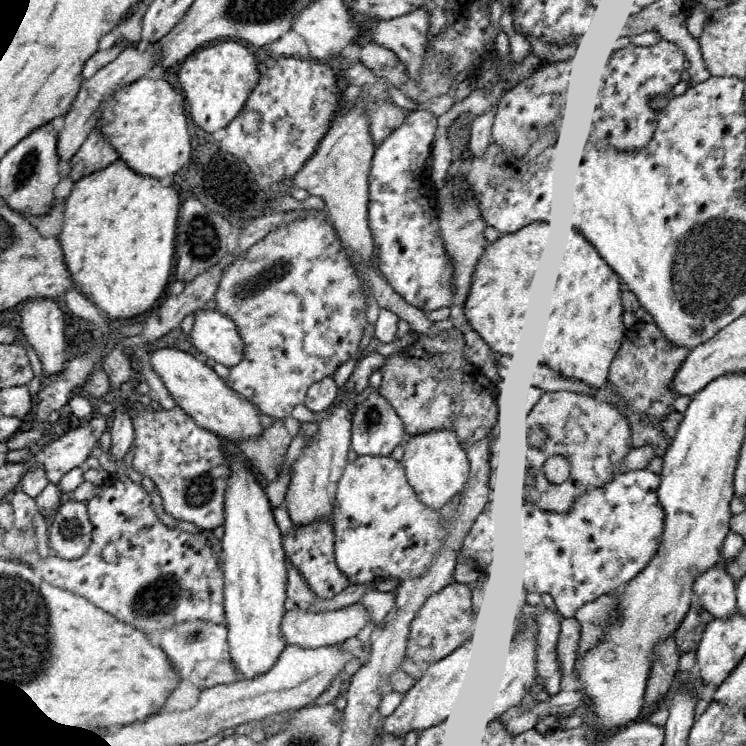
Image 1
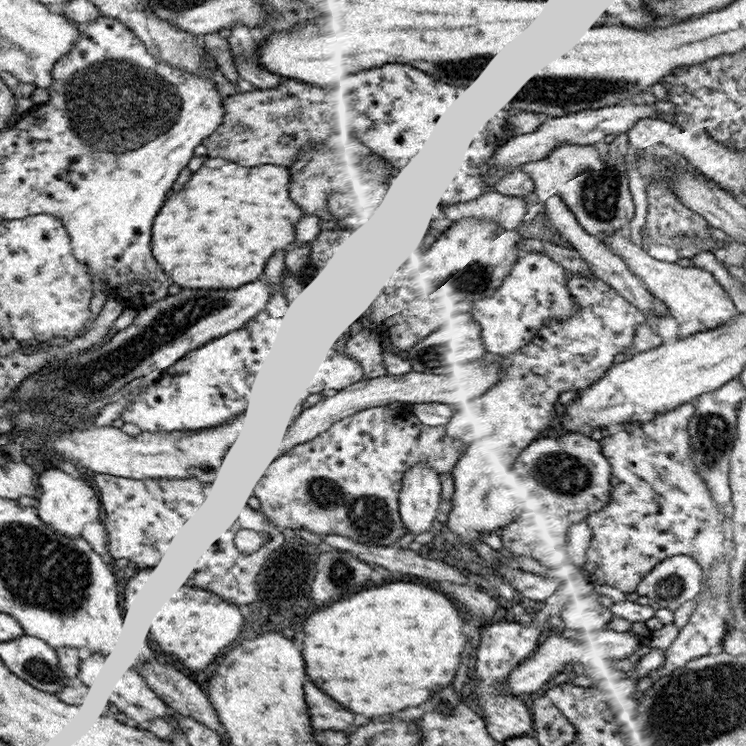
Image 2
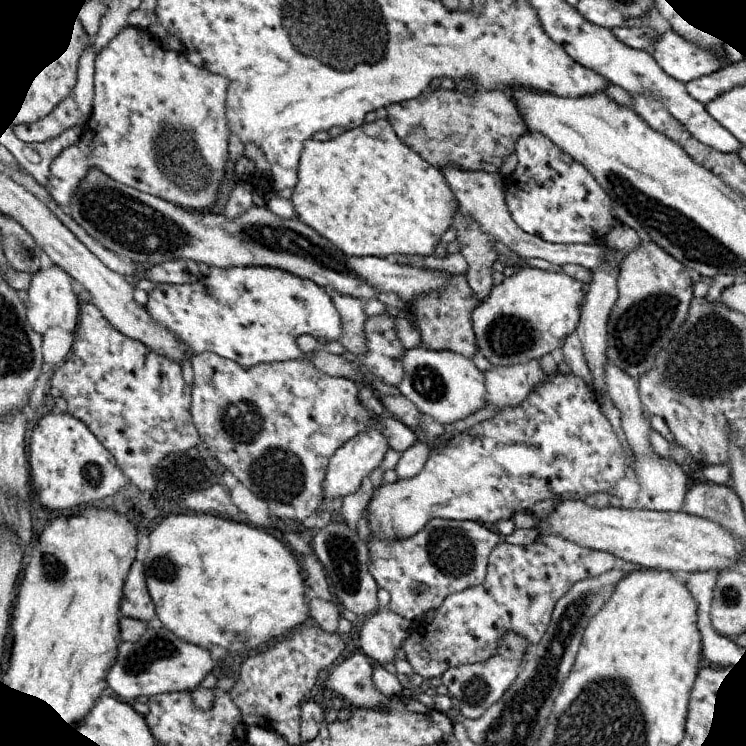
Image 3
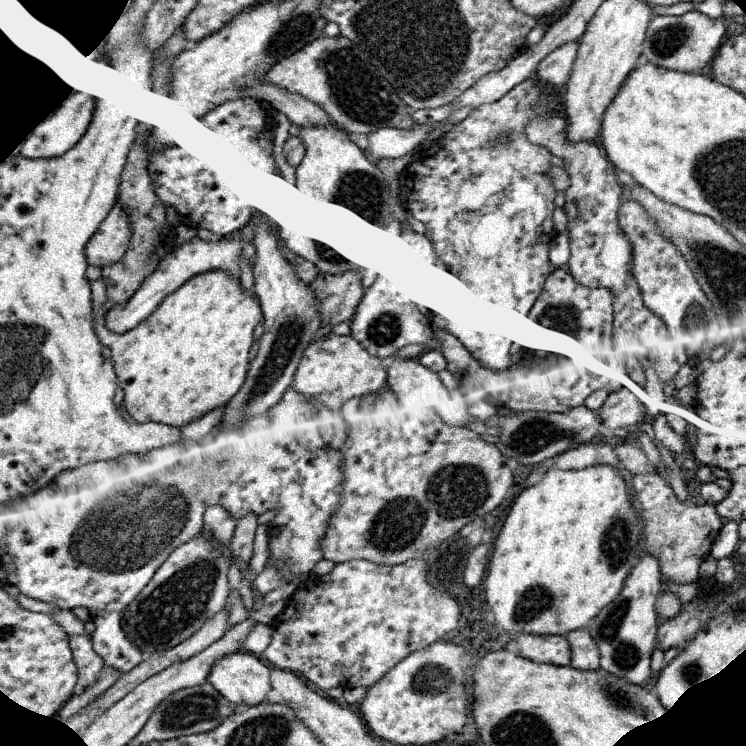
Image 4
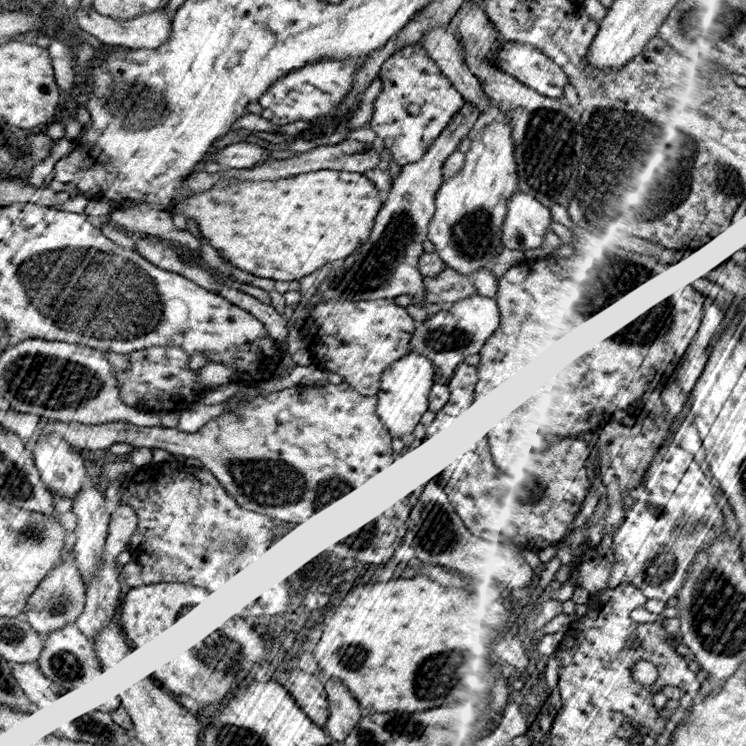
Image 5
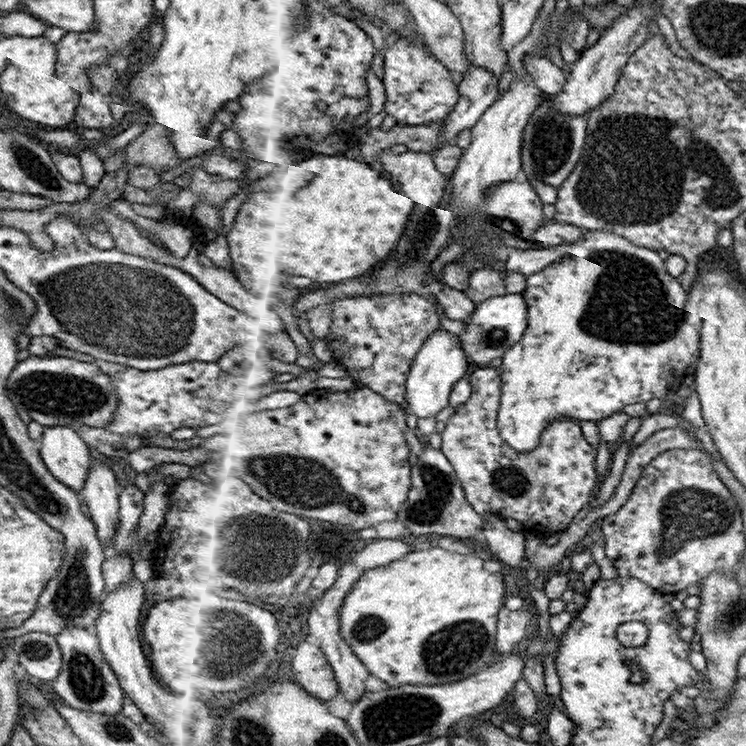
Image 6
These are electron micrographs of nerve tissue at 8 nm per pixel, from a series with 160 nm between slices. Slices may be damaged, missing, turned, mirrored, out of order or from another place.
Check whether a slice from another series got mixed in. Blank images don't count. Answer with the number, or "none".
none

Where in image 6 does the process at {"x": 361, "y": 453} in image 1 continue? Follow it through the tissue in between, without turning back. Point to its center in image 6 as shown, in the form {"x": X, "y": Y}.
{"x": 498, "y": 324}

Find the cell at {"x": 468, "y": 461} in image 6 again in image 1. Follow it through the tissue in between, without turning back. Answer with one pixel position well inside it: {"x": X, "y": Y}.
{"x": 189, "y": 466}

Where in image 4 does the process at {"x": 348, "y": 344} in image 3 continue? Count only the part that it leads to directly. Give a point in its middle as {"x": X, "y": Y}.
{"x": 295, "y": 406}

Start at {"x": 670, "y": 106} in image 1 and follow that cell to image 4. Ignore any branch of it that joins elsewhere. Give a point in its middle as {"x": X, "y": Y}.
{"x": 22, "y": 370}

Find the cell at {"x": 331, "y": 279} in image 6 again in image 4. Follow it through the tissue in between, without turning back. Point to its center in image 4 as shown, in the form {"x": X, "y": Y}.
{"x": 191, "y": 356}

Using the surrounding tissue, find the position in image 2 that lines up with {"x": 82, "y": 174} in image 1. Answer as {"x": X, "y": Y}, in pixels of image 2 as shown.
{"x": 331, "y": 717}

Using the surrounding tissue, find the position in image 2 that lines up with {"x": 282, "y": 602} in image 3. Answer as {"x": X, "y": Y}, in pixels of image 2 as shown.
{"x": 457, "y": 627}

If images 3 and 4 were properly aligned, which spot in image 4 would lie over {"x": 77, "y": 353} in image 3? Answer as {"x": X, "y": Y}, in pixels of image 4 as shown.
{"x": 303, "y": 673}

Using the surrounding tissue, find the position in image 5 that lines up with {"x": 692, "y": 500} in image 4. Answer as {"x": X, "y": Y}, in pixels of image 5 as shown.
{"x": 513, "y": 693}

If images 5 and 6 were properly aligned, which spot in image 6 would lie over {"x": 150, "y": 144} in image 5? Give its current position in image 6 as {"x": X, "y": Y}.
{"x": 164, "y": 153}

